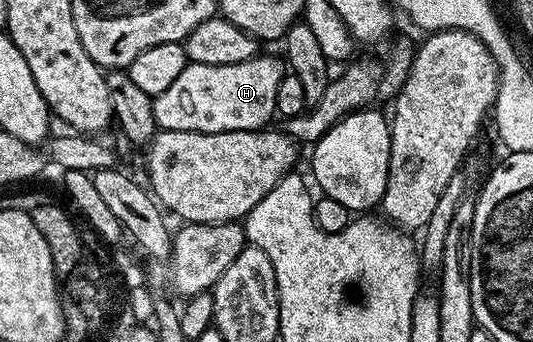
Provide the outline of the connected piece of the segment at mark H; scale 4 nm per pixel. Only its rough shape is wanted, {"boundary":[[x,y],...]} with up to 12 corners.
{"boundary":[[264,53],[186,64],[154,96],[157,126],[262,130],[286,73]]}

